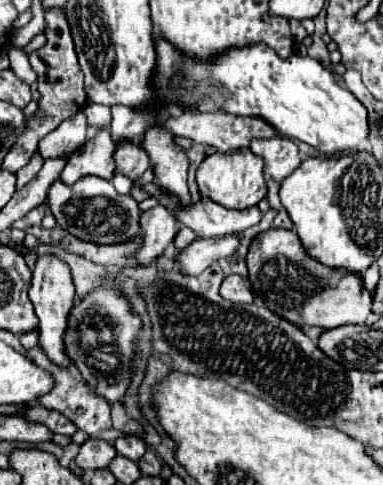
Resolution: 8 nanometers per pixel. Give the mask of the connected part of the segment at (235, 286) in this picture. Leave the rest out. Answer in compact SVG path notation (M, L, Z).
M238 274L224 278L224 282L220 286L220 294L232 302L252 302L254 300L254 294L252 294L248 280L240 278Z

